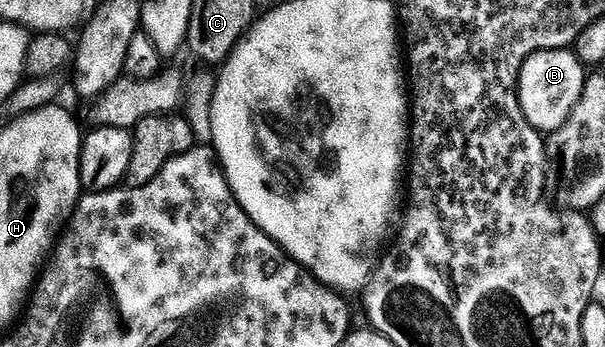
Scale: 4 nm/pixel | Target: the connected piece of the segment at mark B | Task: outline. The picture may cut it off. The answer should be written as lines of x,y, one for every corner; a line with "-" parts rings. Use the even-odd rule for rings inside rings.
567,49
540,50
523,63
518,79
518,97
528,123
543,135
568,123
586,86
588,69
577,52

